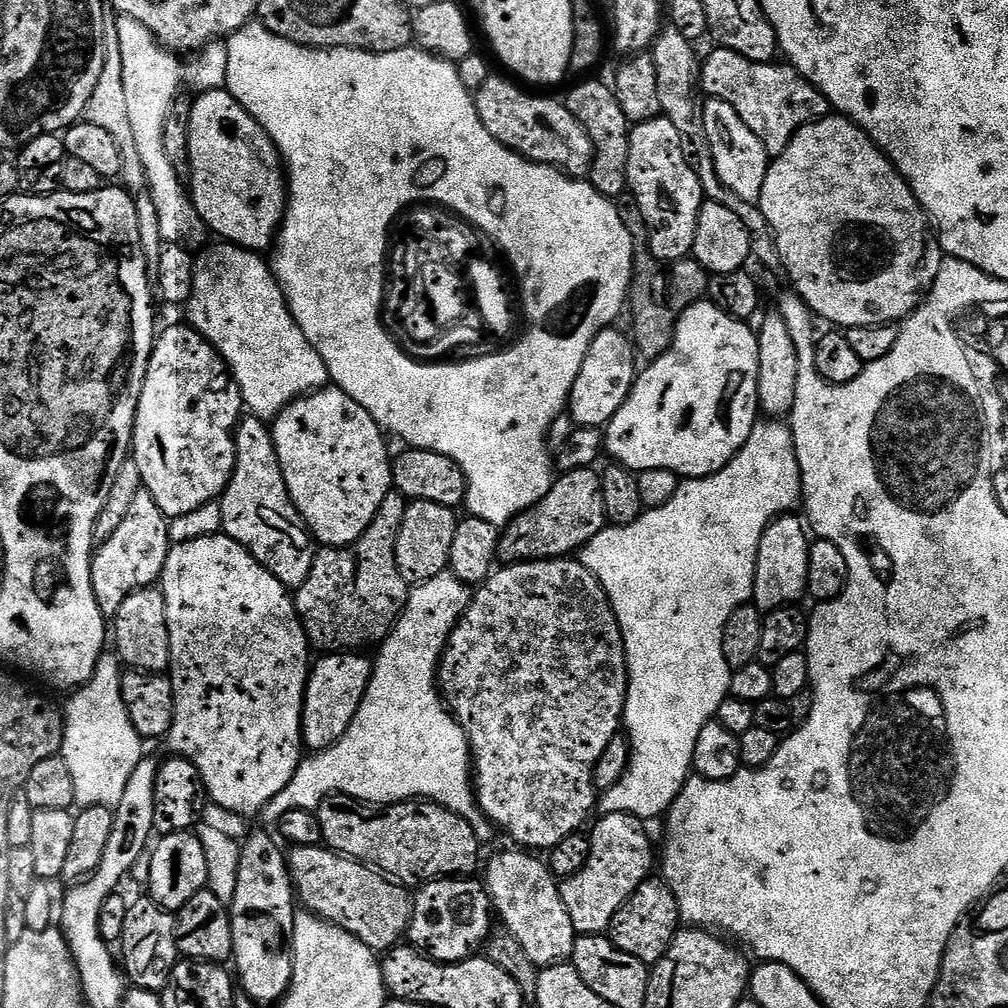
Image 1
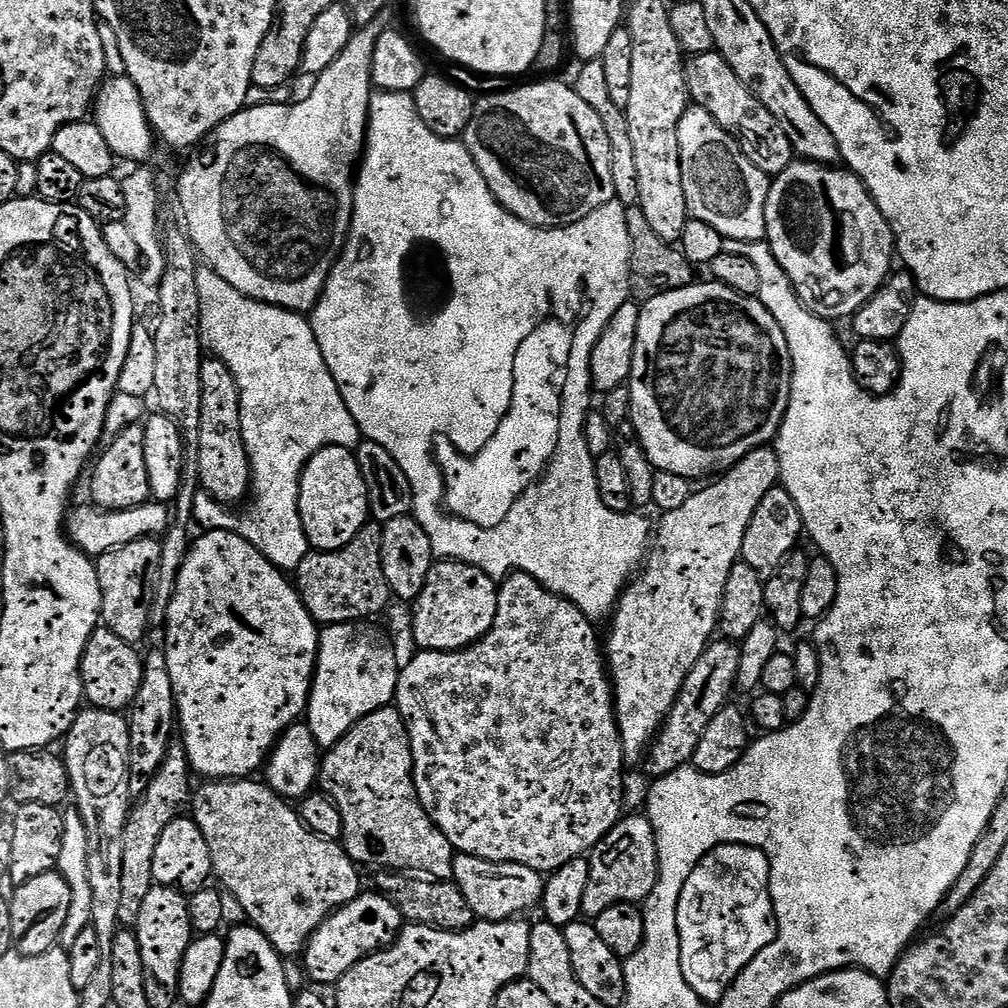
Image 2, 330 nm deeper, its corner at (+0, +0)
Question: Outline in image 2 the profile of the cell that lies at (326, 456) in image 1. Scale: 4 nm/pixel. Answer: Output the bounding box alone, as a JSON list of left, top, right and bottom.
[300,446,369,552]

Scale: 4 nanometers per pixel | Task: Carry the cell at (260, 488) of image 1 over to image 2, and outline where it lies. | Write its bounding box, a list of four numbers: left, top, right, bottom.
[198,358,252,506]

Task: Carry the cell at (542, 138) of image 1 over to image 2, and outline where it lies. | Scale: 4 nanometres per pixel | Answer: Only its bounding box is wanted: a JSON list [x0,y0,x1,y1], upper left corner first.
[462,78,616,228]

